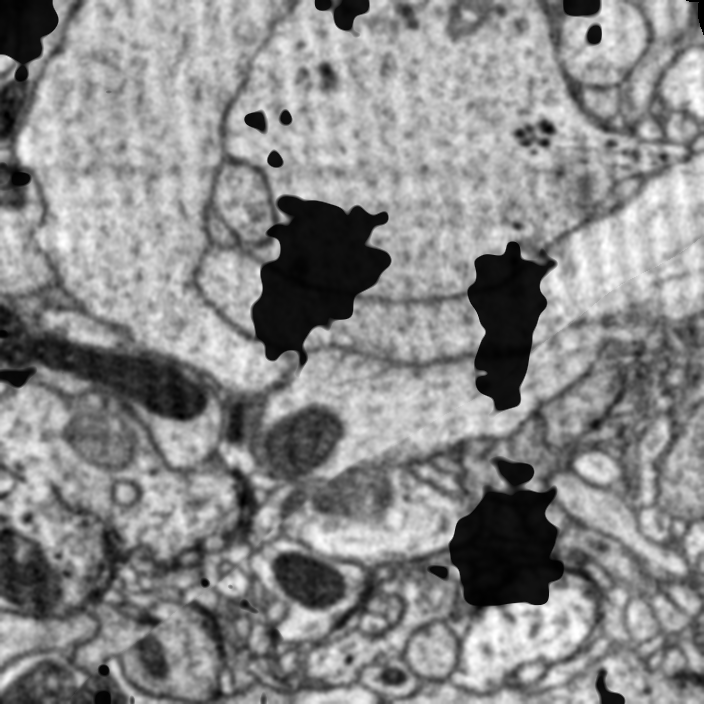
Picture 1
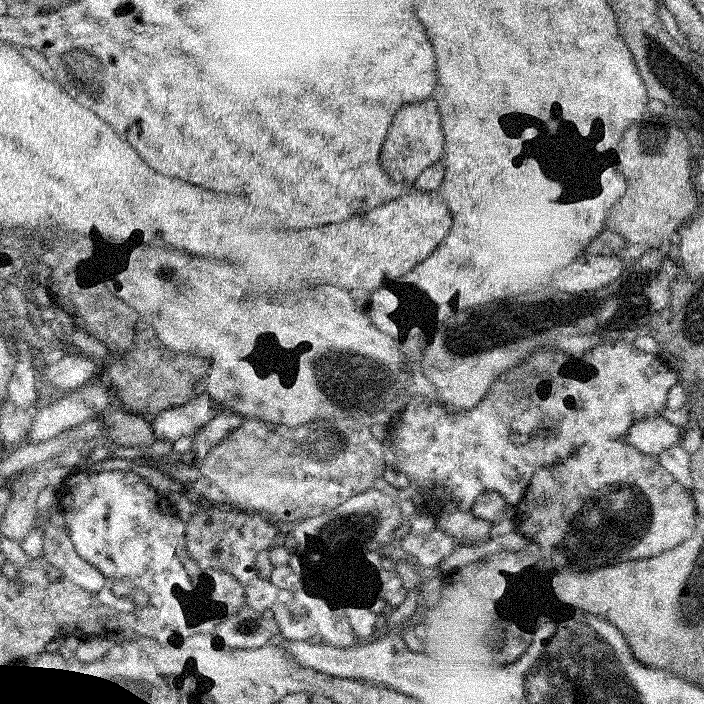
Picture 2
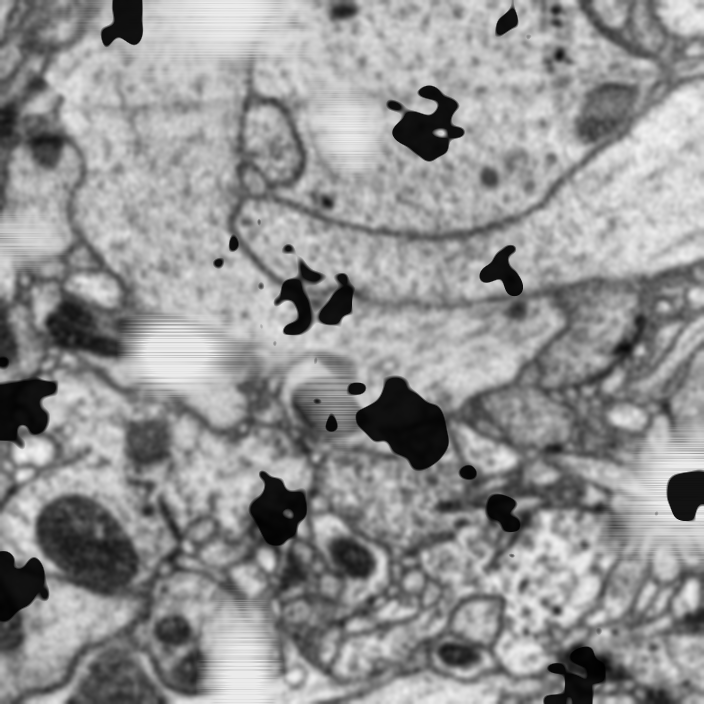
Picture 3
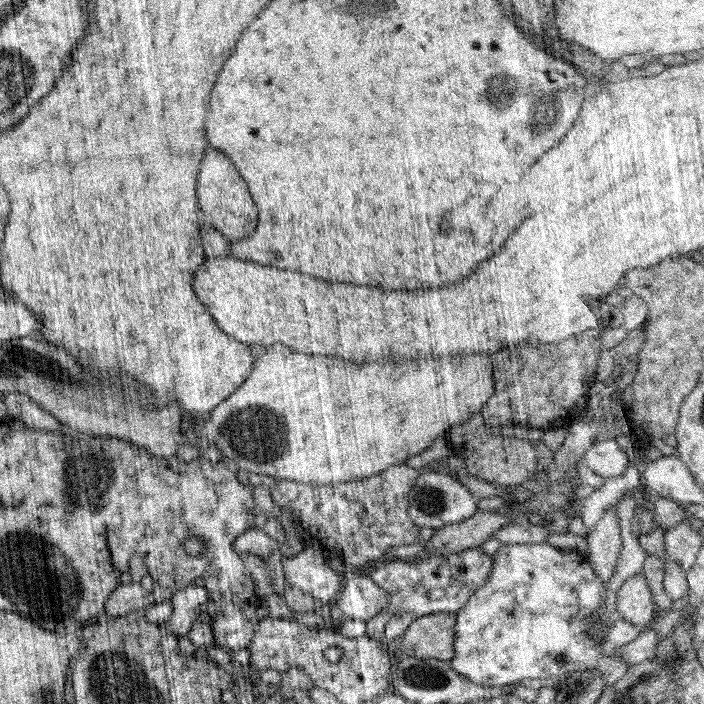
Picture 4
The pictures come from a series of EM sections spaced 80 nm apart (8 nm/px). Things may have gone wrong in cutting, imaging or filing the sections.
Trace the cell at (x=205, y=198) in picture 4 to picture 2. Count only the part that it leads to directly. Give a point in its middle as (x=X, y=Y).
(x=413, y=141)

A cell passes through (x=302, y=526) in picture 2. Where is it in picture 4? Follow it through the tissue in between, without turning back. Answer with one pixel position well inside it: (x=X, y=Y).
(x=308, y=570)

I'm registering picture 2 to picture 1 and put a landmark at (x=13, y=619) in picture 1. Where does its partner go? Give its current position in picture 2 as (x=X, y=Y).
(x=612, y=571)

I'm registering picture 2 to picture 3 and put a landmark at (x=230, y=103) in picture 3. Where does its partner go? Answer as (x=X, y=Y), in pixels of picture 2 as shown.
(x=452, y=107)

